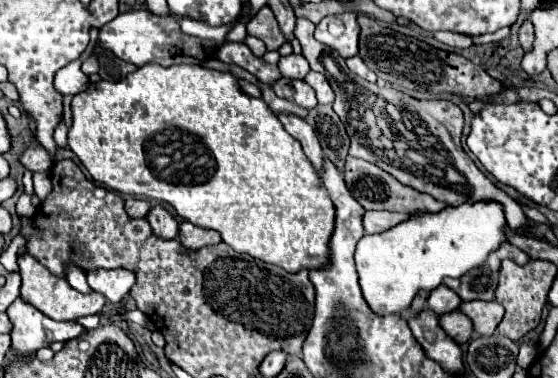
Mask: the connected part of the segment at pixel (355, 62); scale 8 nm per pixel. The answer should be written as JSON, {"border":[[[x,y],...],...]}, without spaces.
{"border":[[[356,55],[356,57],[350,57],[350,59],[346,59],[346,65],[348,65],[348,69],[352,71],[352,73],[356,73],[358,77],[362,77],[362,79],[366,79],[366,81],[376,81],[376,75],[364,65],[364,61]]]}

